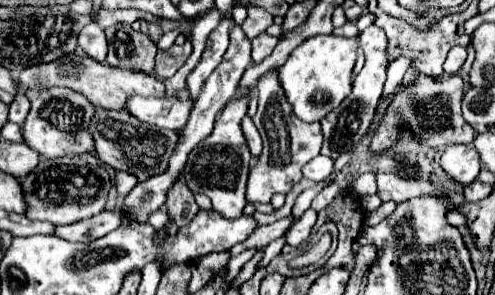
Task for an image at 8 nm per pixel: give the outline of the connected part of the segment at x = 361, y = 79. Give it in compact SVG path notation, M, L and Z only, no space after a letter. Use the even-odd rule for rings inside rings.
M370 25L366 31L360 33L360 45L364 49L366 55L366 65L362 67L362 71L354 77L354 89L352 93L340 103L340 107L336 111L330 111L324 119L322 119L322 135L324 135L324 143L322 143L322 155L328 155L332 159L336 159L342 153L348 153L352 147L356 147L360 143L360 139L368 133L370 121L374 117L374 109L378 105L378 99L382 95L382 87L386 81L386 69L388 69L388 43L386 43L386 35L380 27ZM338 135L338 149L334 147L334 139Z

